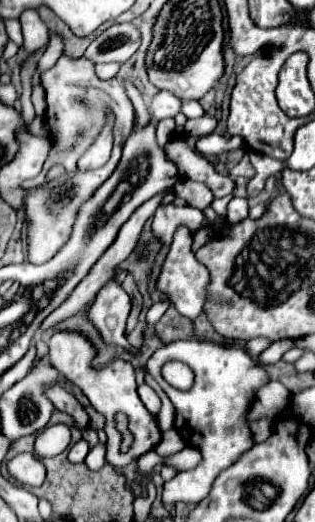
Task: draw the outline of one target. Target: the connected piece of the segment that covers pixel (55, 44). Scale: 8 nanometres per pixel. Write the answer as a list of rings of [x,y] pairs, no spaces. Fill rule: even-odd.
[[[50,34],[50,42],[48,42],[48,46],[46,46],[46,52],[44,52],[44,54],[40,56],[40,60],[38,60],[38,74],[34,74],[32,84],[36,84],[38,76],[40,76],[44,70],[48,70],[48,68],[62,56],[62,50],[64,50],[64,38],[62,38],[60,34]]]

